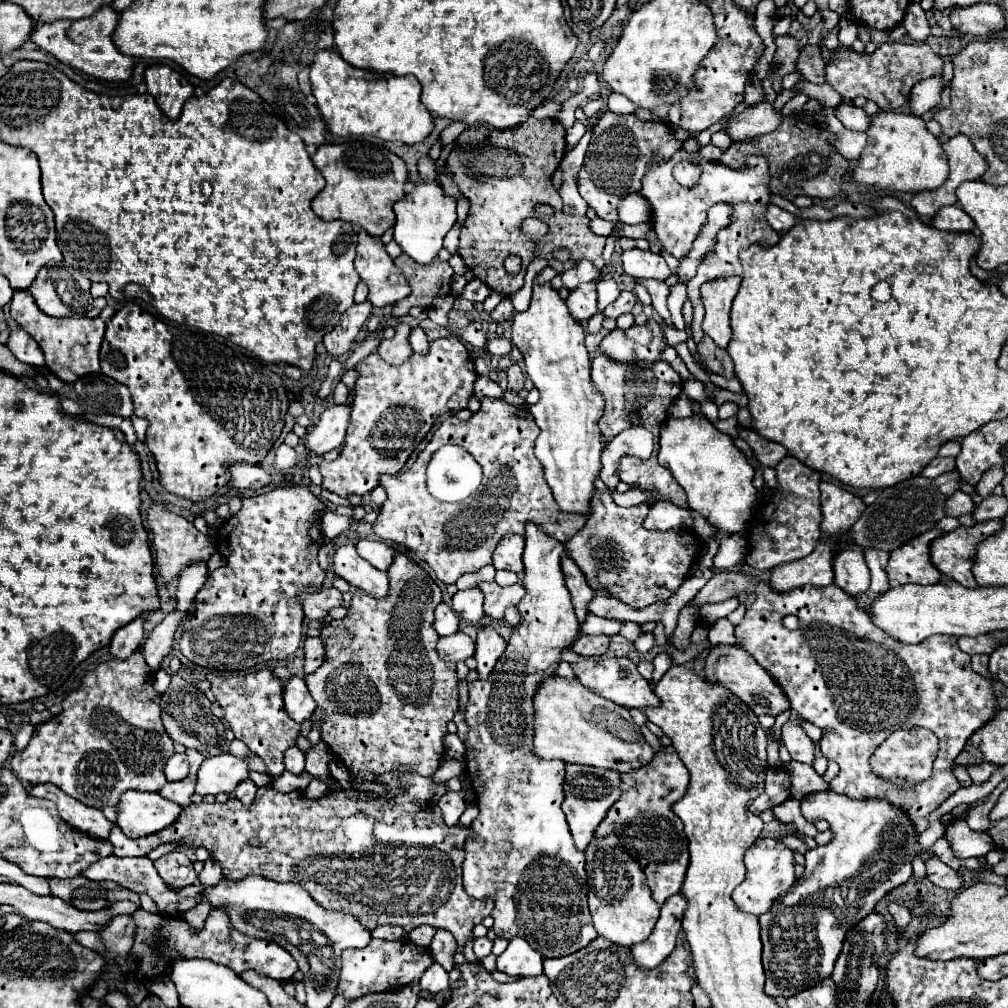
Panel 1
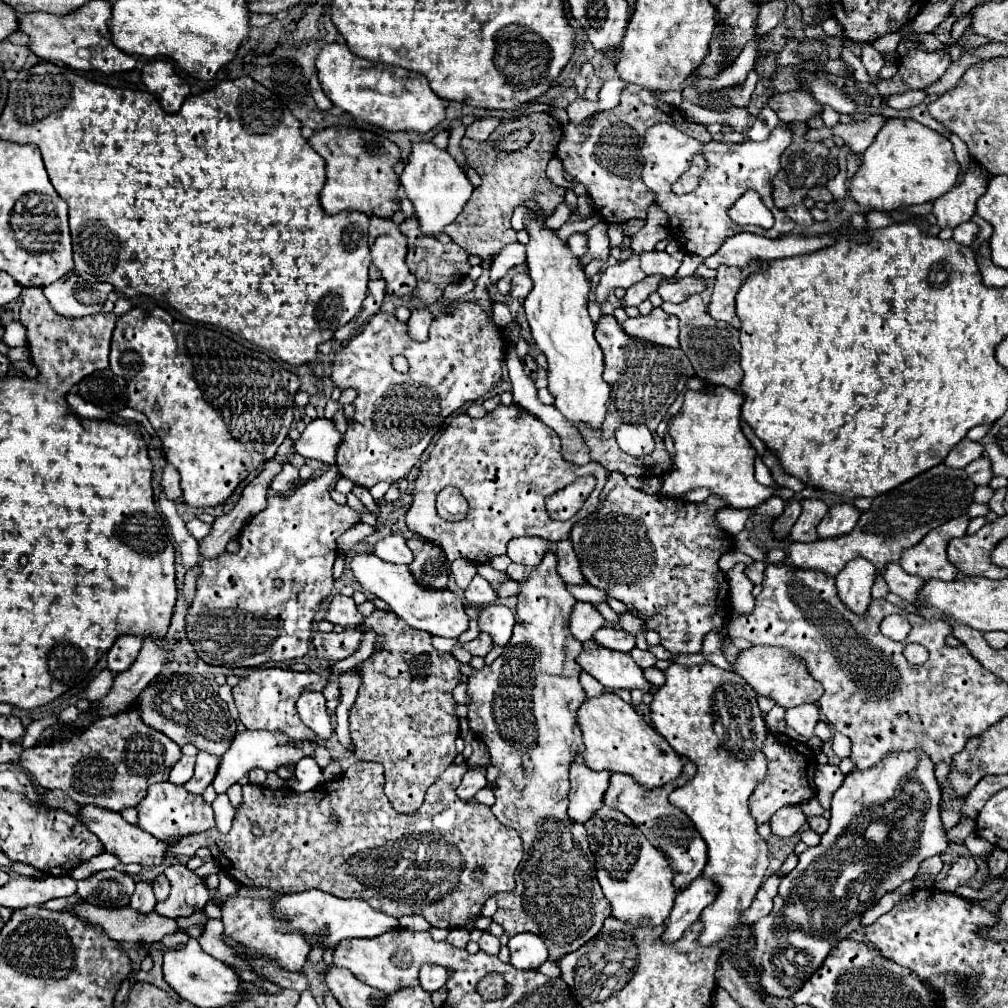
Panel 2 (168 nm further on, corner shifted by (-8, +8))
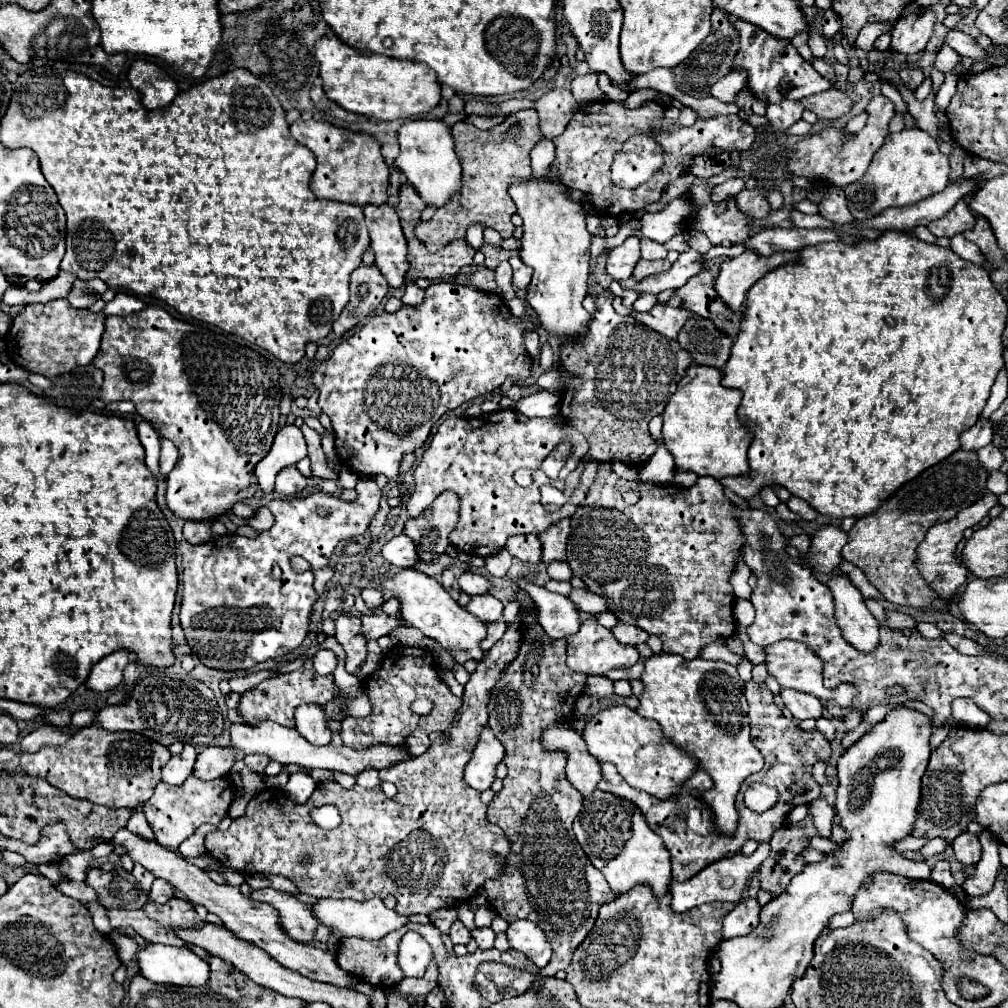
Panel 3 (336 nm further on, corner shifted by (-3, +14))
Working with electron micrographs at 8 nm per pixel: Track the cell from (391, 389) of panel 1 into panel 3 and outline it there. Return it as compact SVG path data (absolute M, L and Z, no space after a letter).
M432 283L428 289L426 289L426 297L424 297L424 303L420 307L410 307L410 305L402 305L400 311L396 313L378 313L374 315L364 327L360 327L350 339L342 341L334 351L332 355L322 361L322 365L312 373L312 383L314 387L318 389L320 397L318 397L318 405L320 409L330 417L332 421L332 427L334 427L334 437L336 437L336 451L338 451L338 457L342 461L342 465L354 469L356 473L360 475L378 475L378 473L384 473L386 477L394 479L398 477L398 467L400 467L400 461L402 461L402 455L404 453L414 453L418 447L424 445L424 441L428 439L430 435L430 429L432 425L448 411L454 411L456 407L460 407L462 403L470 401L470 399L476 399L492 389L498 389L506 379L512 377L512 381L522 381L522 379L528 379L532 375L532 363L534 359L528 355L526 347L524 347L524 335L528 331L536 331L536 325L534 325L534 319L530 315L522 315L522 317L514 317L508 309L508 305L496 295L496 293L484 293L472 285L460 285L460 283Z

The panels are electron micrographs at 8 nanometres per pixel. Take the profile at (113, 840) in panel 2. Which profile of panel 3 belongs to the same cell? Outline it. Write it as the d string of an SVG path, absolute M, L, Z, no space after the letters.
M120 829L120 833L116 833L116 837L112 841L118 845L118 851L126 853L134 863L140 863L142 867L146 867L154 877L160 877L160 879L166 879L168 883L172 883L192 903L204 905L210 913L218 915L222 919L224 927L228 931L232 931L238 939L244 939L244 941L260 947L262 951L266 951L274 961L278 961L286 969L292 969L292 971L296 971L296 973L300 973L312 981L332 983L338 987L354 987L354 983L358 981L350 973L344 973L344 969L340 969L336 965L336 959L330 951L322 951L322 949L316 949L308 943L298 943L298 941L290 939L286 935L286 931L282 929L282 921L280 921L278 911L272 905L258 903L258 901L252 901L250 897L244 897L238 887L216 885L202 869L186 863L184 857L178 857L176 853L158 845L156 841L146 841L138 835L130 833L128 829Z

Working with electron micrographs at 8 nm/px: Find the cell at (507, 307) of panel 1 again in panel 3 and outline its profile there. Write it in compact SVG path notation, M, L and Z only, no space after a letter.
M512 255L508 261L510 261L512 269L514 269L512 283L514 283L518 289L526 289L526 287L530 285L530 279L532 279L532 267L524 265L518 255Z

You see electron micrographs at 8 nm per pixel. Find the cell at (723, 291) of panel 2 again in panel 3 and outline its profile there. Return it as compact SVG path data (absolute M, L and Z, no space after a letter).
M744 251L742 255L728 259L716 277L716 291L724 299L724 303L730 305L730 309L740 311L740 307L746 305L746 293L748 289L762 279L766 273L774 271L776 267L782 267L786 263L794 263L798 257L796 253L774 253L770 257L758 255L754 251Z

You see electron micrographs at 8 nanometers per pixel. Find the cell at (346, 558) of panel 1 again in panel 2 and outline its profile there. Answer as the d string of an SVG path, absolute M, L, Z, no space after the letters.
M357 553L351 559L351 571L365 591L383 599L407 625L429 631L431 635L441 635L441 637L459 637L461 633L467 631L469 617L465 613L463 601L449 589L429 591L415 585L407 565L391 565L381 561L373 553Z

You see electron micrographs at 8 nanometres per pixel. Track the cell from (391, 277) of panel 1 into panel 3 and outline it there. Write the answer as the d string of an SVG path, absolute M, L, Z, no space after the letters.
M364 205L362 207L366 225L376 255L376 267L386 277L390 287L402 287L408 271L406 239L400 229L398 215L390 205Z

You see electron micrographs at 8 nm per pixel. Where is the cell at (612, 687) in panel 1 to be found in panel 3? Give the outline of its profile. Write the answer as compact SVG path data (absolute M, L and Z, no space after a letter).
M584 621L580 625L580 631L574 635L566 637L566 649L568 649L568 659L566 663L574 669L574 671L582 671L586 675L604 675L610 669L616 667L632 667L640 655L638 649L634 645L624 645L620 641L614 639L612 631L602 627L596 621Z

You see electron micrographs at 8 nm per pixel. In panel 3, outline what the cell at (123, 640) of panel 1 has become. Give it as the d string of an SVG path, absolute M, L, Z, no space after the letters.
M116 651L98 661L86 681L86 687L98 693L112 691L120 681L122 681L122 669L130 663L130 653L128 651Z

